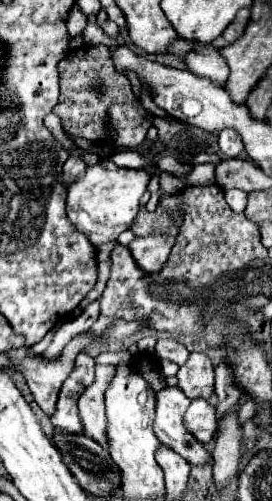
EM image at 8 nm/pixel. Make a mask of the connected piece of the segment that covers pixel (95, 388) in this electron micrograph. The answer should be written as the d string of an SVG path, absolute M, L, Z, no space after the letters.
M96 366L94 382L82 392L78 398L78 410L84 434L94 442L106 446L106 410L102 404L102 396L110 386L110 378L114 376L116 366Z

